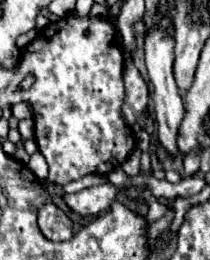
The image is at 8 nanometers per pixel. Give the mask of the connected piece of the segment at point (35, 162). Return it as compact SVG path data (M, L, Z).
M36 151L34 155L30 155L30 161L28 161L28 169L40 179L44 181L48 177L48 165L46 165L46 159L40 151Z

